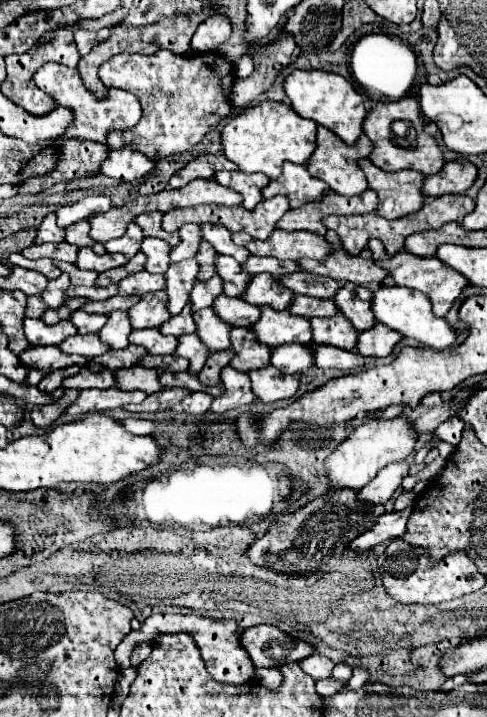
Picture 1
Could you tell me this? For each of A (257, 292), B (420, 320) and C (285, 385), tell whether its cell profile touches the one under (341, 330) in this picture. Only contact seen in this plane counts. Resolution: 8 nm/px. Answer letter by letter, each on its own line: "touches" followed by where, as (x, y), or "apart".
A: apart
B: apart
C: apart

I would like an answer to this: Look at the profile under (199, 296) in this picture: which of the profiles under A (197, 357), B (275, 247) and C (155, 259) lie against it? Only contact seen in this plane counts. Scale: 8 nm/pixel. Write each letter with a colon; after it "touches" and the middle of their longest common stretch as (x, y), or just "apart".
A: apart
B: apart
C: apart

